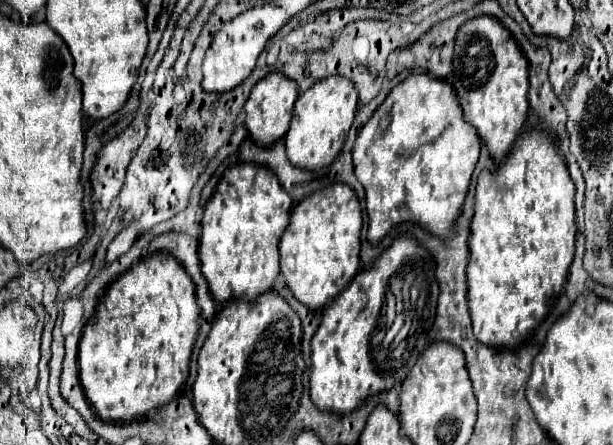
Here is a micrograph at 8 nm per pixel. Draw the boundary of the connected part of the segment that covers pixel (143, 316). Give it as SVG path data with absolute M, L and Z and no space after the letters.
M155 252L151 256L145 256L143 260L139 260L135 266L131 266L131 270L127 270L125 274L121 274L121 278L117 278L115 282L109 284L105 296L103 296L103 302L97 306L95 310L95 316L93 316L93 322L85 326L83 330L83 336L79 340L79 350L77 350L77 362L79 362L79 380L81 380L81 386L85 390L85 396L87 400L91 402L91 406L95 408L97 416L105 422L113 420L113 422L131 422L131 420L139 420L143 418L145 414L157 410L159 406L171 402L183 388L183 382L187 380L189 376L189 358L191 358L191 350L193 350L193 344L195 344L195 338L197 338L197 332L199 332L199 306L195 302L195 286L193 286L193 280L189 278L189 274L185 272L185 268L171 256L171 254L165 254L165 252Z

